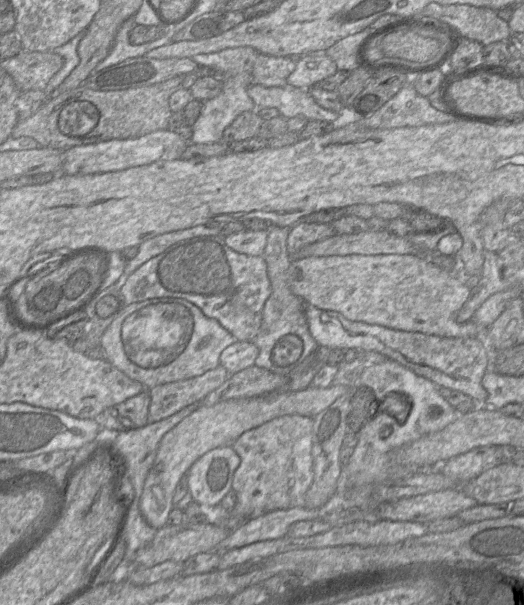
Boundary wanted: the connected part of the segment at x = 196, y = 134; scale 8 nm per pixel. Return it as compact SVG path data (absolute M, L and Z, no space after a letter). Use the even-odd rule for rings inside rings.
M236 47L219 52L198 54L192 59L202 68L210 69L222 81L222 90L214 98L203 103L202 112L193 124L190 139L194 144L221 142L224 130L243 112L256 110L253 100L248 95L251 74L258 52L252 47Z

